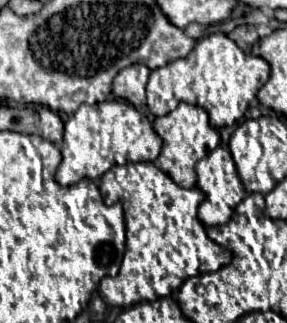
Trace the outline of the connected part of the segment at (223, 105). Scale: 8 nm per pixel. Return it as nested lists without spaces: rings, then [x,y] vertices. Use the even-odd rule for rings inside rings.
[[[214,33],[196,43],[192,53],[186,57],[186,61],[172,61],[170,65],[158,69],[160,83],[152,83],[152,75],[148,79],[148,109],[154,115],[166,115],[168,111],[176,109],[178,103],[190,103],[196,107],[202,107],[208,117],[210,125],[220,129],[220,127],[230,127],[238,123],[250,103],[256,98],[258,89],[268,81],[270,75],[270,65],[256,55],[246,55],[228,35],[224,33]],[[180,73],[180,81],[168,81],[168,75]]]

